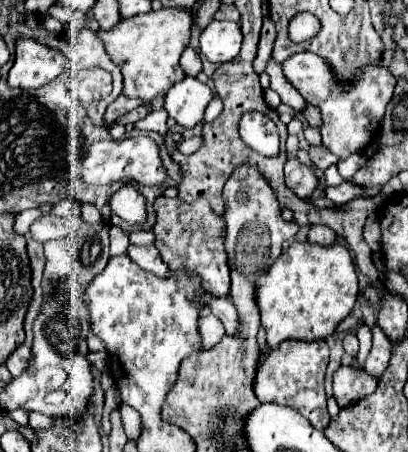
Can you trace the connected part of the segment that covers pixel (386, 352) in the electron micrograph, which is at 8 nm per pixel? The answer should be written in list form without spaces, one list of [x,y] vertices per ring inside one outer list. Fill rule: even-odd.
[[[373,326],[371,332],[373,332],[373,348],[371,348],[371,354],[363,368],[369,374],[379,378],[391,360],[391,342],[389,342],[389,338],[385,338],[381,326]]]

